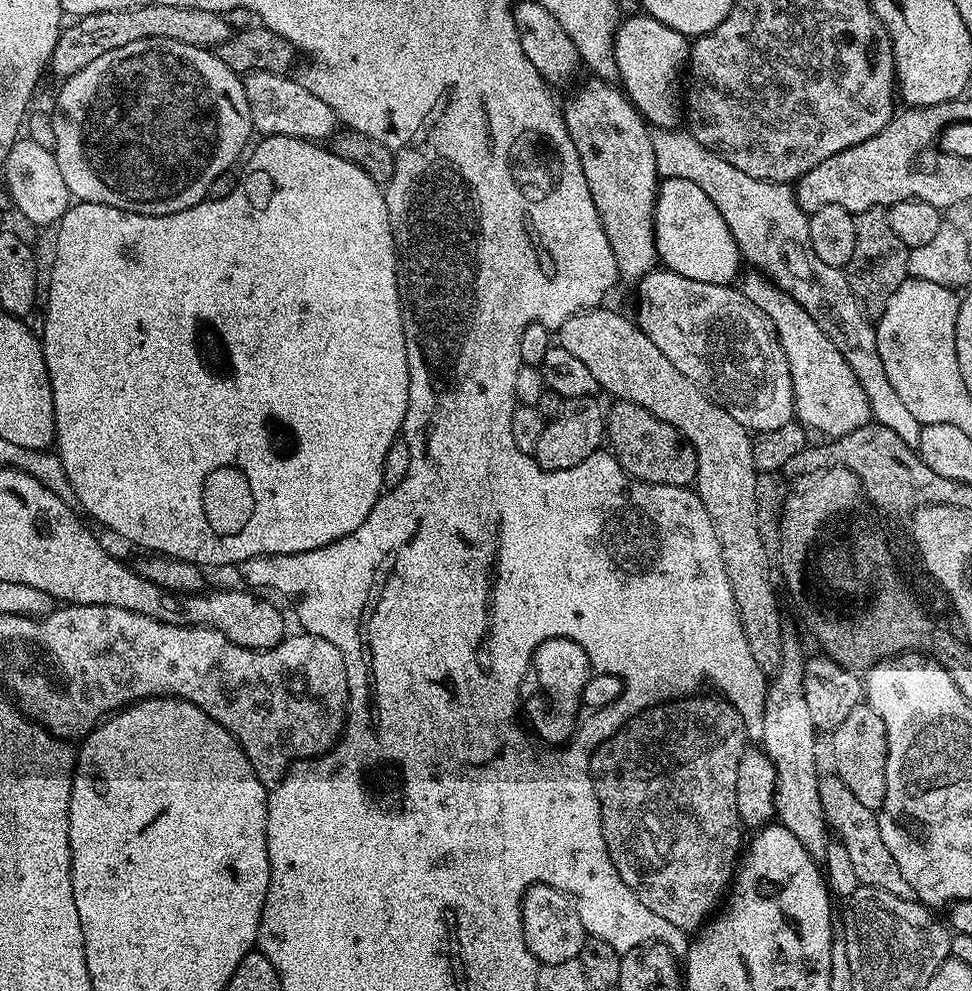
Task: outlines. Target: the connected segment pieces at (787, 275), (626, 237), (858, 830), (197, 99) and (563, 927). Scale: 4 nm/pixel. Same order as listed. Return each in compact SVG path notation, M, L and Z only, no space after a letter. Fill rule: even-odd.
M668 130L663 133L664 148L662 144L662 160L668 164L684 164L682 174L690 178L690 182L698 182L706 194L710 194L710 202L718 208L722 218L726 220L726 226L730 226L730 234L734 234L734 242L740 247L741 257L748 260L753 269L763 272L773 284L778 285L783 292L790 294L818 327L836 343L842 358L850 362L850 366L856 372L856 377L862 382L862 390L866 390L866 398L870 398L870 410L872 420L877 424L886 426L886 430L894 430L902 442L916 446L920 442L921 425L910 410L902 403L902 398L890 386L890 378L886 378L886 366L882 366L882 358L878 358L876 349L876 329L873 321L866 315L865 309L856 301L854 294L848 285L847 275L839 268L826 266L818 254L810 246L810 226L808 225L809 213L800 209L796 201L796 193L788 184L775 184L769 180L750 178L750 174L742 174L730 166L730 162L722 159L717 152L712 152L706 146L702 146L693 138L692 133L687 130Z
M599 78L591 79L585 84L577 83L576 93L568 101L563 101L562 111L566 130L574 142L574 150L578 150L580 155L586 191L594 198L596 213L600 215L600 221L606 230L610 250L614 250L614 258L620 271L619 279L639 282L658 264L656 231L654 230L658 187L658 175L656 176L658 148L657 145L656 148L652 145L652 140L648 137L649 125L623 91L615 83Z
M835 774L825 775L820 781L820 797L824 807L824 817L828 819L828 827L834 833L835 839L846 846L850 859L854 862L854 874L858 874L861 885L869 888L881 888L890 894L898 894L907 900L913 899L910 882L898 870L898 862L894 862L894 854L882 842L882 830L876 821L877 813L871 808L862 806L858 798Z
M146 38L138 42L130 42L130 46L118 46L118 50L110 50L102 54L102 58L94 58L90 66L82 66L82 70L67 77L61 84L64 85L56 96L56 113L52 116L52 136L56 139L54 151L58 170L62 170L62 178L66 182L69 193L77 201L85 204L105 204L123 212L147 216L178 214L178 210L186 210L205 199L214 178L229 171L233 167L231 164L240 155L241 157L245 155L249 147L248 139L254 136L250 102L246 102L243 79L234 70L230 70L230 66L226 66L226 62L222 62L215 51L207 48L186 46L182 42L170 42L166 38Z
M532 884L526 890L520 909L524 923L524 941L537 962L541 965L557 964L579 957L586 933L582 918L578 918L578 910L568 893L559 892L554 886Z

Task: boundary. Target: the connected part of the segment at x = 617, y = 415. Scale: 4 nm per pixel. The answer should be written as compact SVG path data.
M616 400L613 408L606 412L606 440L610 445L610 451L616 461L624 467L624 471L634 480L644 480L647 484L669 484L679 488L687 488L696 478L696 452L691 444L685 440L684 435L674 426L662 422L650 410L638 406L634 402Z

